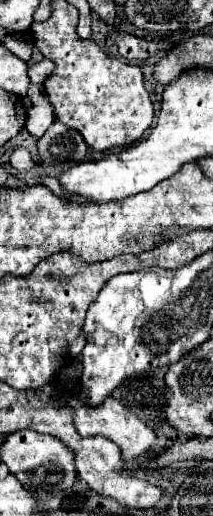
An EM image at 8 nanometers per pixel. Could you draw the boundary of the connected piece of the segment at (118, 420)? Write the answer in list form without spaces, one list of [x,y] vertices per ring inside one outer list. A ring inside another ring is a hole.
[[[72,392],[72,396],[68,396],[68,404],[74,408],[76,430],[82,436],[106,436],[108,440],[112,440],[120,448],[122,458],[130,468],[140,468],[140,462],[150,456],[150,448],[158,440],[156,432],[148,424],[144,424],[138,416],[134,416],[126,406],[122,406],[118,400],[114,400],[112,396],[108,396],[102,404],[92,408],[88,404],[82,404],[76,396],[76,392]]]

